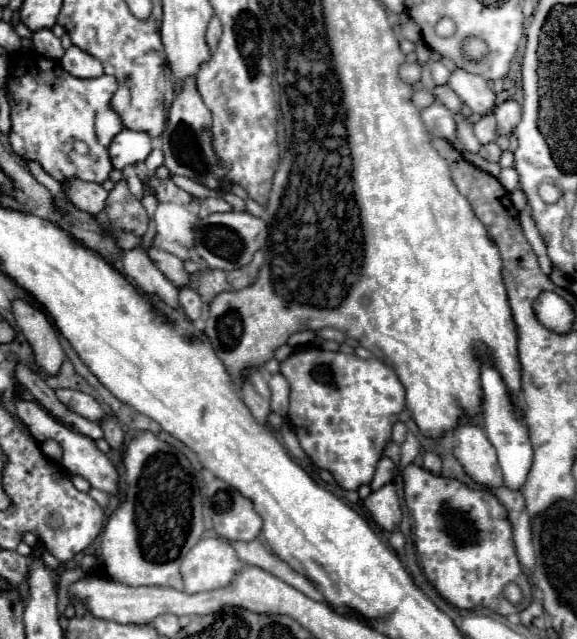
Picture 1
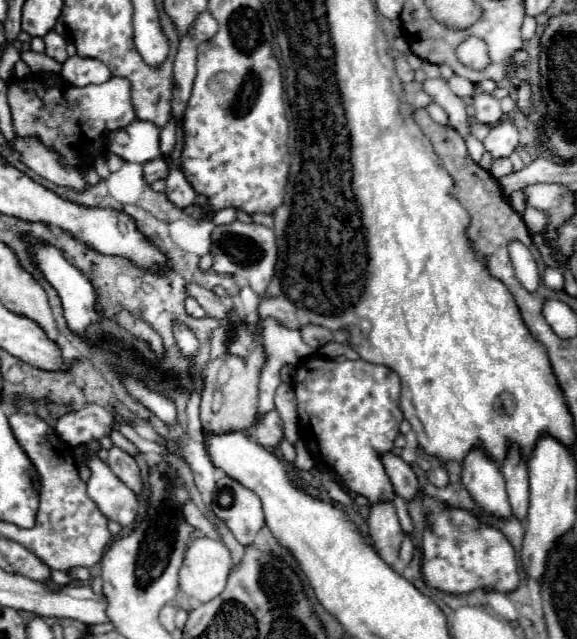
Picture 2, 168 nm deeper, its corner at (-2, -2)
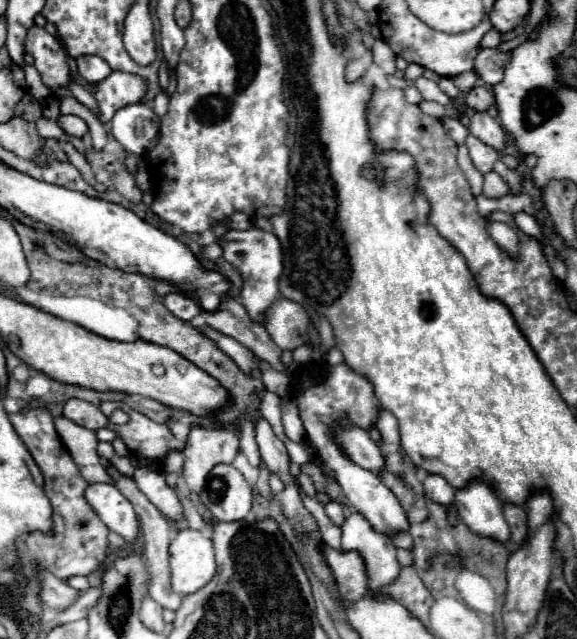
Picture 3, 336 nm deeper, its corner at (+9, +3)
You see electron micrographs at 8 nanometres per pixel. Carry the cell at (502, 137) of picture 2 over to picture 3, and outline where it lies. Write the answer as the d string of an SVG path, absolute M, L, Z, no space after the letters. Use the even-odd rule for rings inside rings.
M468 135L466 147L470 149L470 157L472 157L474 167L476 167L482 175L490 173L492 167L494 167L494 163L500 159L500 153L498 153L494 147L486 145L484 141L480 141L480 139L474 137L474 135Z

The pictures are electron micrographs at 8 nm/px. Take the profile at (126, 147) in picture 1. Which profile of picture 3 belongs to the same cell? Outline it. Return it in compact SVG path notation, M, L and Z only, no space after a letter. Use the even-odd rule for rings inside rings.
M134 103L116 111L112 121L108 123L108 133L134 155L144 155L158 133L158 117L152 107L144 107L144 103Z

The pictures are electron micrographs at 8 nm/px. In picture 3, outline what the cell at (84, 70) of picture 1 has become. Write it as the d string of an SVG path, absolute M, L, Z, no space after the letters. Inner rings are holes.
M80 55L76 59L76 69L78 69L78 75L90 83L98 83L112 73L108 63L104 63L104 59L96 55Z

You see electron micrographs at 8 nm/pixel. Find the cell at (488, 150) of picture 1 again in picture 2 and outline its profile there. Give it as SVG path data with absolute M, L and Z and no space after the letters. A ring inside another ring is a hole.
M499 158L491 164L491 170L489 170L495 178L501 178L503 174L511 174L513 172L513 164L509 158Z

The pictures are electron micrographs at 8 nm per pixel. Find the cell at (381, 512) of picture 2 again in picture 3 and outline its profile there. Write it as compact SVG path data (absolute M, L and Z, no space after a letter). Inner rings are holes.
M360 513L346 517L342 525L342 549L360 551L366 561L372 591L378 591L384 585L392 583L400 571L392 537L374 531L374 527Z

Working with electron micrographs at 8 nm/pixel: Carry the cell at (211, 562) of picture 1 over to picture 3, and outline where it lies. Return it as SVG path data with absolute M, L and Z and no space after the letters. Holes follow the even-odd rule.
M194 529L178 531L170 547L170 569L176 593L190 595L202 589L216 573L210 535Z

